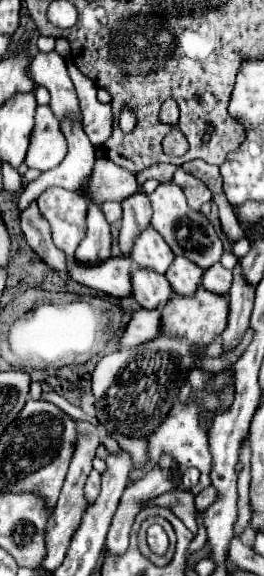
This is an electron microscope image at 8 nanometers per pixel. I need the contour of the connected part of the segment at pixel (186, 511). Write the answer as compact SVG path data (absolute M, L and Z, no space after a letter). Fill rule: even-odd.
M176 489L170 493L164 493L162 497L154 498L150 501L152 505L166 505L170 509L174 509L174 513L182 519L182 523L196 535L198 533L198 525L196 525L196 517L194 517L194 495L186 489Z

